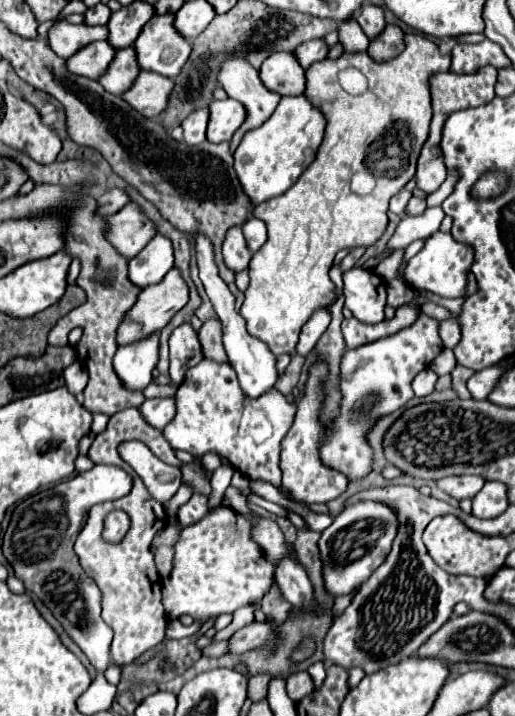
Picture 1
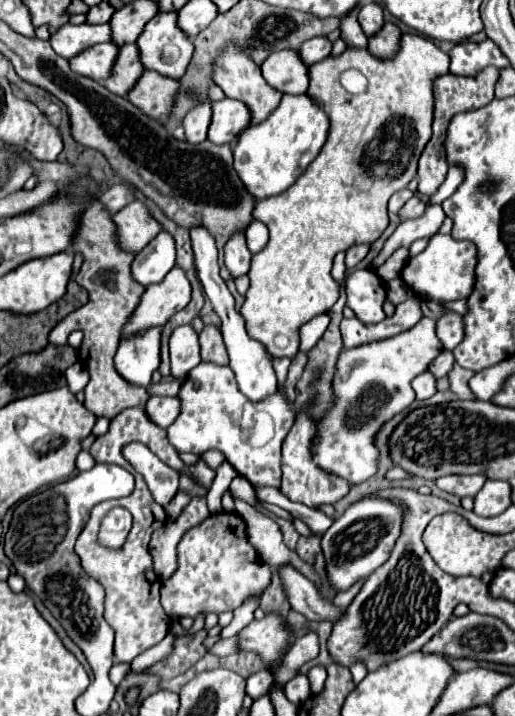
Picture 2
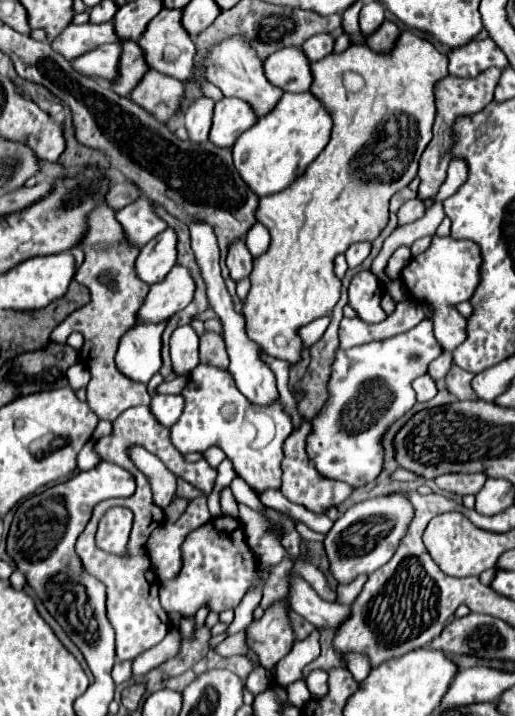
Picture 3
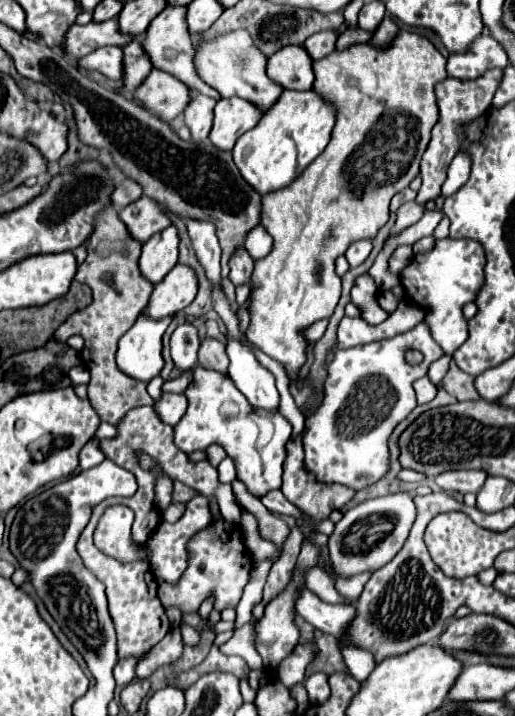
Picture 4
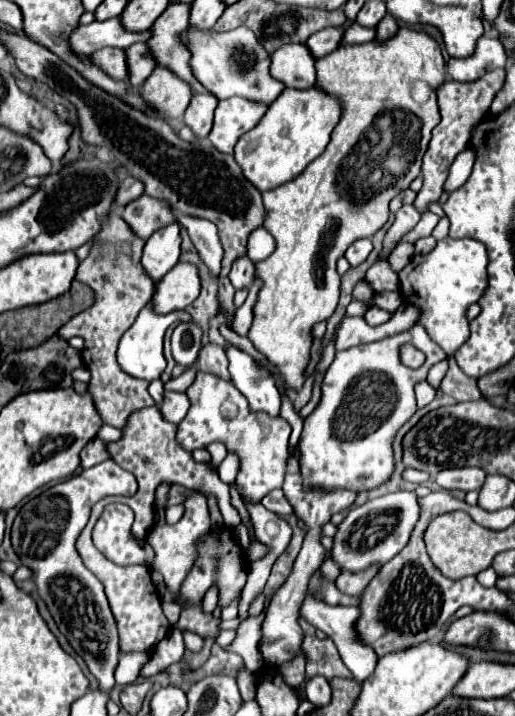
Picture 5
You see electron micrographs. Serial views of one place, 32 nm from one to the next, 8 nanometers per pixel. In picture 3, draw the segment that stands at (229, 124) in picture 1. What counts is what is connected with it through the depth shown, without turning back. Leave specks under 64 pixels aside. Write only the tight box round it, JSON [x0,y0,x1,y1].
[210,98,256,146]

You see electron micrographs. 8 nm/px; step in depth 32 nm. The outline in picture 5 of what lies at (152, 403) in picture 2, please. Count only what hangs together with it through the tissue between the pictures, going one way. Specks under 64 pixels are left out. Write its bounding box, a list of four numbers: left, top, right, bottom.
[158,392,190,424]

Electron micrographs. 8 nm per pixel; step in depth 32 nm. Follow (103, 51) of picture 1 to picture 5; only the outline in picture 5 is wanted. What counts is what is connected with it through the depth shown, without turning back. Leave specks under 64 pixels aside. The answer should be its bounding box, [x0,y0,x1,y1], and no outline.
[88,48,126,80]

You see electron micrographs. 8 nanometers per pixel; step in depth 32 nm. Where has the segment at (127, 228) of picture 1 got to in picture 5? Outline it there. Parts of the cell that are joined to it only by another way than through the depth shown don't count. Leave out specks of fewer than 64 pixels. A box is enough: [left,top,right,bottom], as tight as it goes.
[122,194,176,240]

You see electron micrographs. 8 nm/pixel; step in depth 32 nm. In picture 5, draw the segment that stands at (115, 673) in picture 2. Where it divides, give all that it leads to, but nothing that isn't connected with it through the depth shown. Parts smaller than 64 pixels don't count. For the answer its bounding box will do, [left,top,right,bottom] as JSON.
[116,652,148,686]

